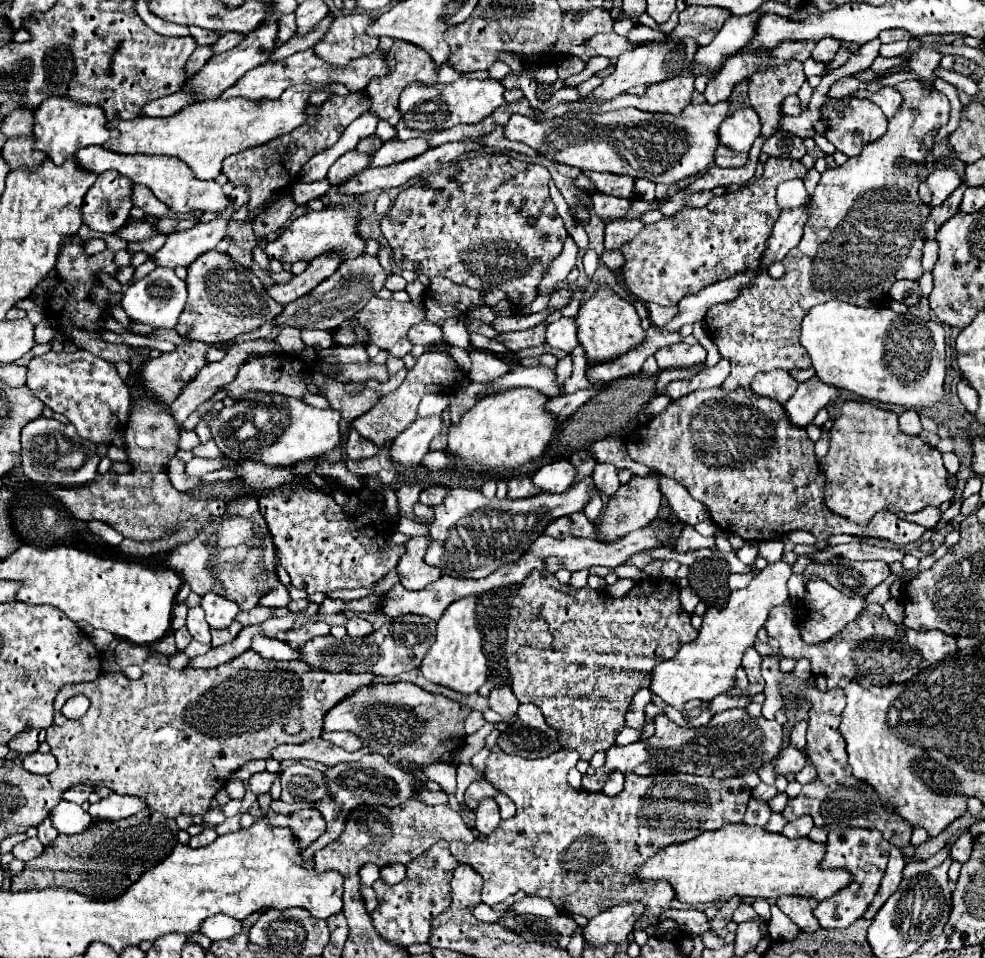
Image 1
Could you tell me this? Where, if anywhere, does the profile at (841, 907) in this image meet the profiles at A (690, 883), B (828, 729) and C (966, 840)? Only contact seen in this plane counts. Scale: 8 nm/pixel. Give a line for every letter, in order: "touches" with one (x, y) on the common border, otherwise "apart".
A: touches (832, 868)
B: touches (864, 827)
C: apart

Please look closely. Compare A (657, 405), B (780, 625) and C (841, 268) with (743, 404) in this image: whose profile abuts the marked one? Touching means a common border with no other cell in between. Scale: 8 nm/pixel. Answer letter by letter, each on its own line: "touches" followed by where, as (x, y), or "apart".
A: touches (662, 410)
B: apart
C: touches (735, 388)

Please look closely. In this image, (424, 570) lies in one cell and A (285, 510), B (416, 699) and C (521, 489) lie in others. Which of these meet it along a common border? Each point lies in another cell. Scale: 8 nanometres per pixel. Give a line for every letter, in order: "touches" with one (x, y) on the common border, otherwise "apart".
A: touches (403, 555)
B: apart
C: apart

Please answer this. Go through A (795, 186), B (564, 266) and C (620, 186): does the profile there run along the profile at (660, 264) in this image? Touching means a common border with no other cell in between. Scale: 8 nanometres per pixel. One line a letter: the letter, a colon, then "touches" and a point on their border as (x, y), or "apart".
A: touches (778, 185)
B: apart
C: apart

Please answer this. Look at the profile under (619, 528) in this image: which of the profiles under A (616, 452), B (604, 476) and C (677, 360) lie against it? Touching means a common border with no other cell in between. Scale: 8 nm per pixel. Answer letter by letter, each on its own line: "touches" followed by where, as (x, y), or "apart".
A: touches (642, 474)
B: touches (615, 493)
C: apart

